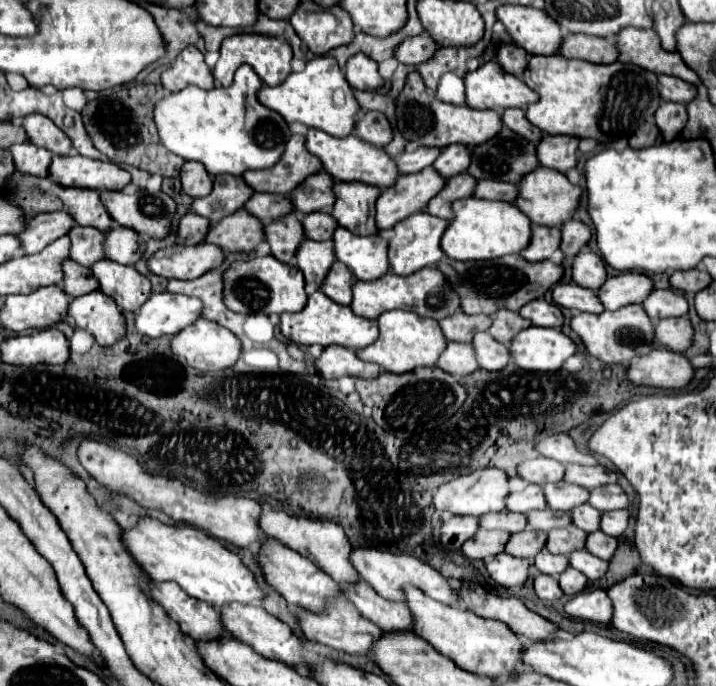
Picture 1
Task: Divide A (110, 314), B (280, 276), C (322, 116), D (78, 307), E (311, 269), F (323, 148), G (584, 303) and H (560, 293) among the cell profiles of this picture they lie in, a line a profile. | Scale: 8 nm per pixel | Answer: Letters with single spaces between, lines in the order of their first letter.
A D
B
C
E
F
G H

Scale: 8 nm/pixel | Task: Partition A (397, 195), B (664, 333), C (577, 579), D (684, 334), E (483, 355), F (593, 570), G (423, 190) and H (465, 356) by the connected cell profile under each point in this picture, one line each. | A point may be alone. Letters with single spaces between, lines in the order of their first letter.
A G
B D
C
E
F
H

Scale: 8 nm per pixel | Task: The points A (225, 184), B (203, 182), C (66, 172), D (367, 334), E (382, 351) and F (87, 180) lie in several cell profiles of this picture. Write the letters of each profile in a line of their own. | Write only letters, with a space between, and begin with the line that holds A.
A
B
C F
D
E

